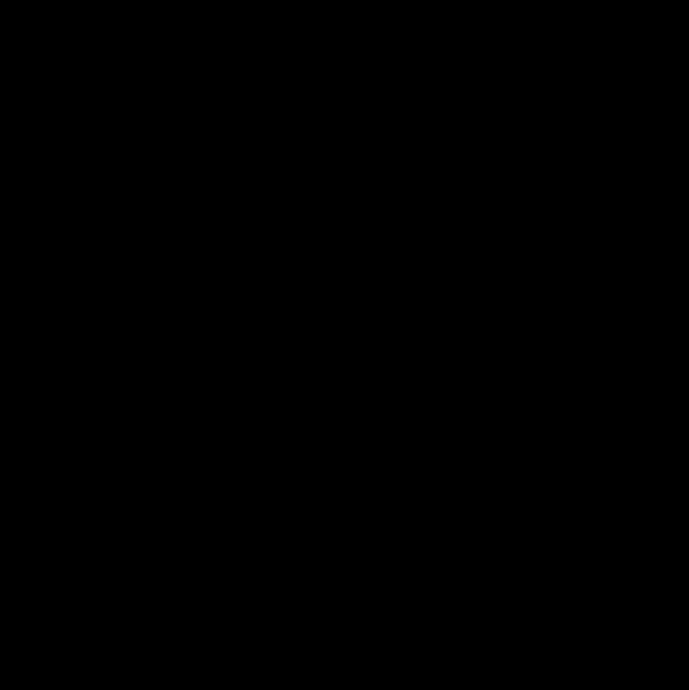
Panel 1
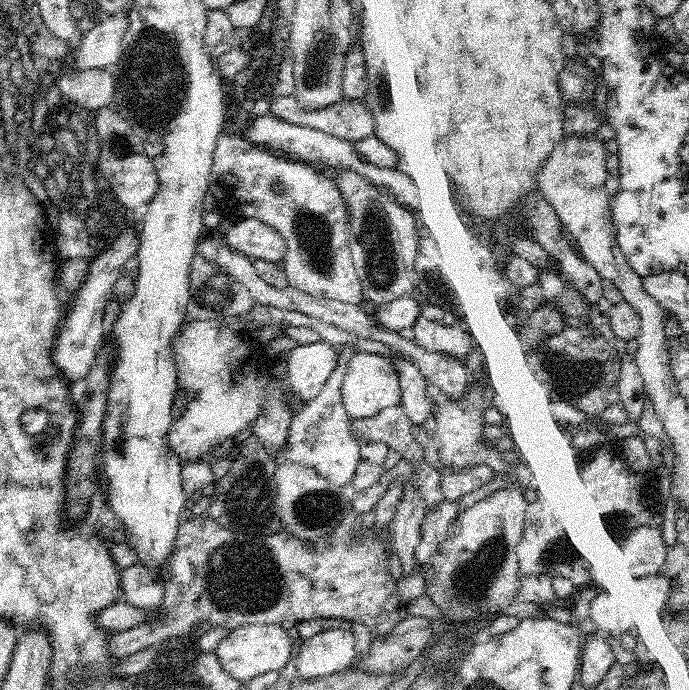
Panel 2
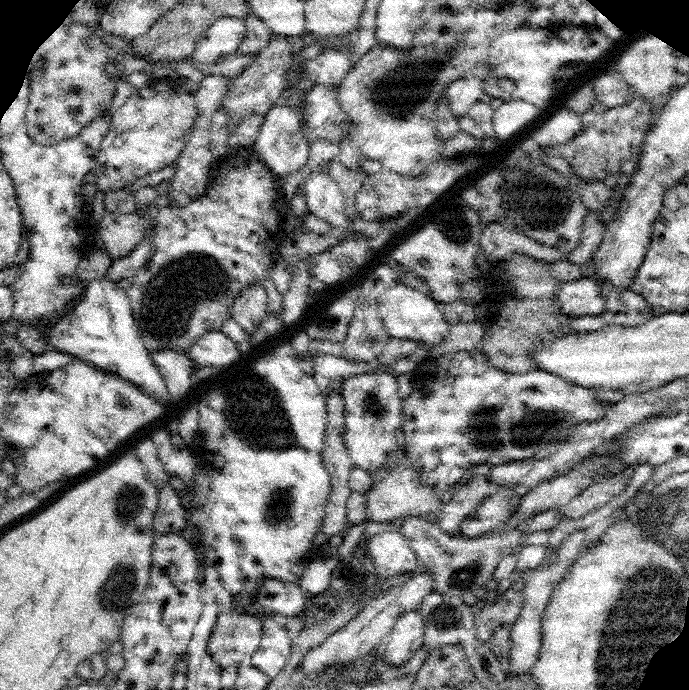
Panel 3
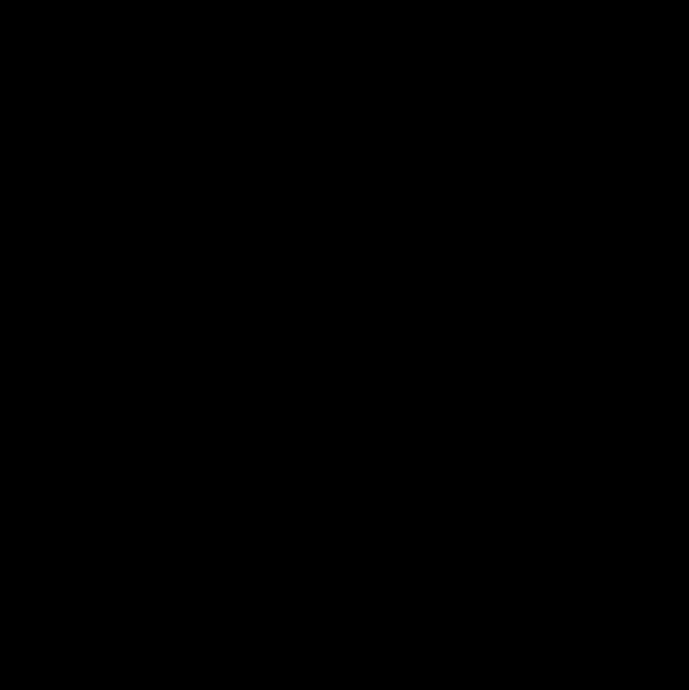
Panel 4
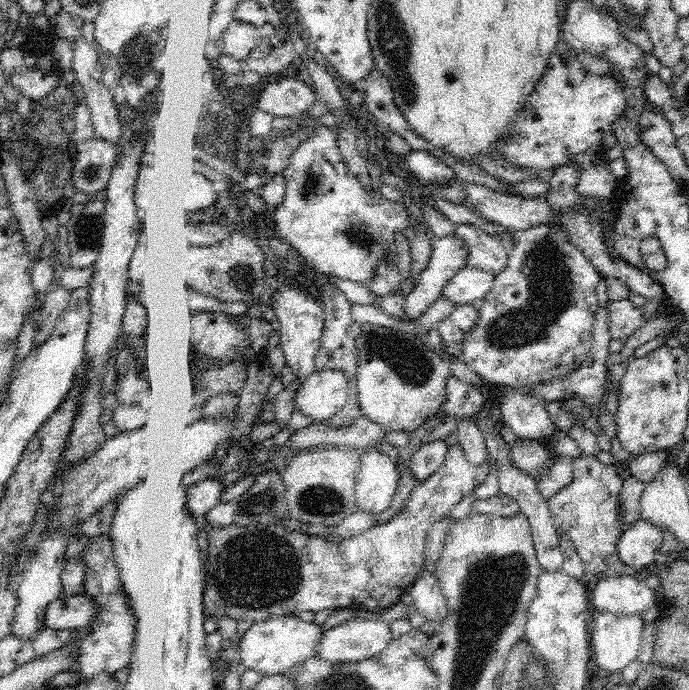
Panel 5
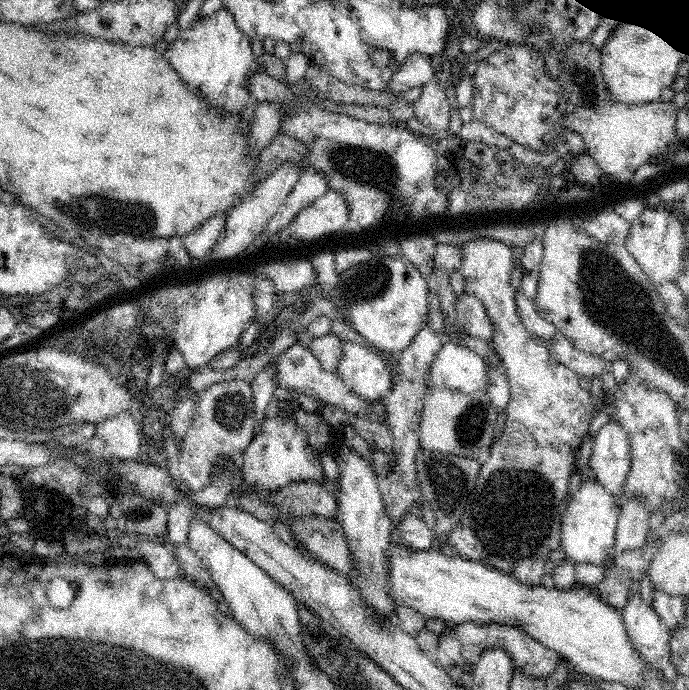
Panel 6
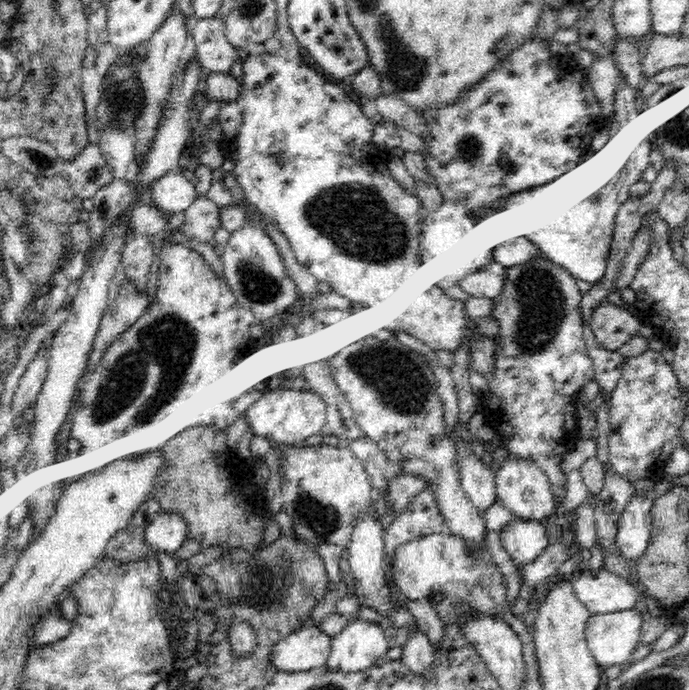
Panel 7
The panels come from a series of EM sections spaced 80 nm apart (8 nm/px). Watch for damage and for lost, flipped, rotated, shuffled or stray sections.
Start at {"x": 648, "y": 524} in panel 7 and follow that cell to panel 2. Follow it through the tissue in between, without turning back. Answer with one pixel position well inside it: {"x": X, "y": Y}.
{"x": 643, "y": 554}

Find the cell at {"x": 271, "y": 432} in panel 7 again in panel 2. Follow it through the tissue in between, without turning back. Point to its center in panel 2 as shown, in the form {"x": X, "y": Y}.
{"x": 309, "y": 367}

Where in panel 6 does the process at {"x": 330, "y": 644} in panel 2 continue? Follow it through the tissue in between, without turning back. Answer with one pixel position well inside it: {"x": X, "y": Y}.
{"x": 611, "y": 458}

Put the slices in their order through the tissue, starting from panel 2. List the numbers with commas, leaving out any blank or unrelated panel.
2, 6, 5, 3, 7

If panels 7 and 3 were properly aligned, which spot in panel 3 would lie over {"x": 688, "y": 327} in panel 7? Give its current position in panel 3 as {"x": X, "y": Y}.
{"x": 59, "y": 190}

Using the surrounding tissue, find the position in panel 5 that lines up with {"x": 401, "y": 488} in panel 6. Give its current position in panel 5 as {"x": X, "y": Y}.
{"x": 243, "y": 460}

